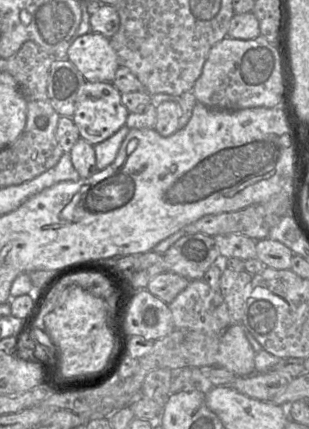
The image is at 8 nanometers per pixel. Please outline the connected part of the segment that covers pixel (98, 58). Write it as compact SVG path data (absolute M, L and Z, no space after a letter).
M92 31L71 42L66 58L77 67L85 80L90 82L111 83L120 67L109 38Z

